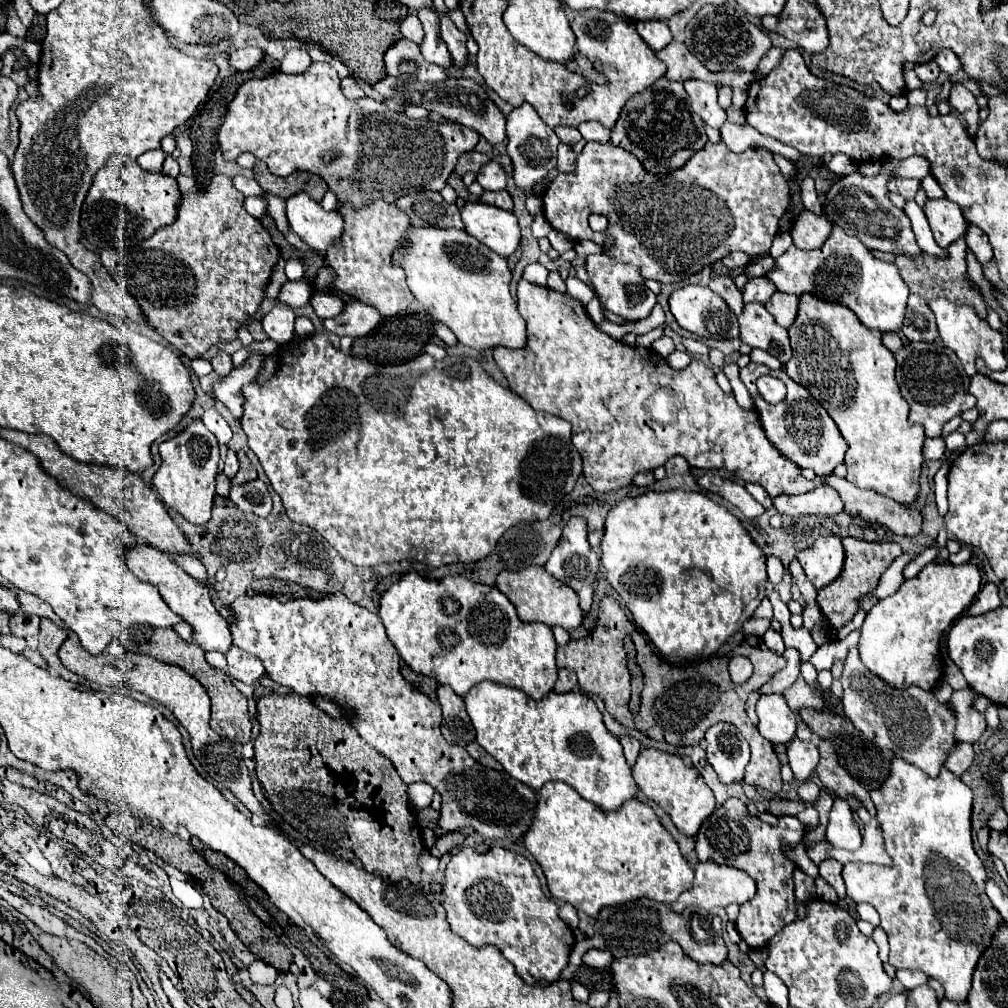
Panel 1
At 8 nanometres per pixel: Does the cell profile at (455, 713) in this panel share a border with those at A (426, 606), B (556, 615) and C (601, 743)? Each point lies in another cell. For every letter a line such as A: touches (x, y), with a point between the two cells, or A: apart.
A: touches (452, 688)
B: apart
C: touches (469, 718)

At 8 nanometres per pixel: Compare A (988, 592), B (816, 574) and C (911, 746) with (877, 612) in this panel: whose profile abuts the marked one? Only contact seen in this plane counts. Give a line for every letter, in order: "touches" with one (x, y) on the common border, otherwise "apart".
A: touches (974, 597)
B: apart
C: touches (884, 679)

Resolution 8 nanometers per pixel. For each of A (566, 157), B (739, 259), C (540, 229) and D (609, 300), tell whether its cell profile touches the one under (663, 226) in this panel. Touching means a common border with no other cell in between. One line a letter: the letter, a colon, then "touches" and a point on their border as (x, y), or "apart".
A: touches (574, 167)
B: touches (736, 251)
C: touches (547, 220)
D: touches (627, 263)

